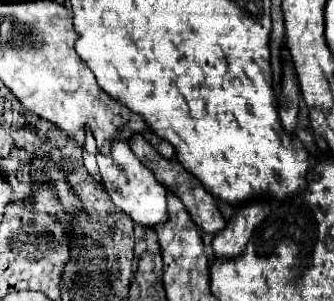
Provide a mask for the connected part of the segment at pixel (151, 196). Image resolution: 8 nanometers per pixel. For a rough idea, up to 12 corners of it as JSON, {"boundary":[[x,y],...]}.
{"boundary":[[123,140],[97,154],[103,188],[147,228],[167,220],[165,188]]}

